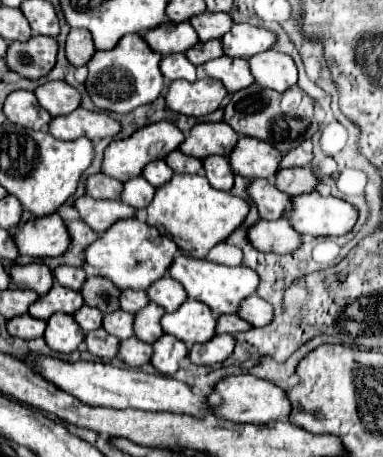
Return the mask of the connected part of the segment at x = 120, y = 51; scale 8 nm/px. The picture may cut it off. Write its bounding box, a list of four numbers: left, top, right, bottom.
[83,33,163,113]

